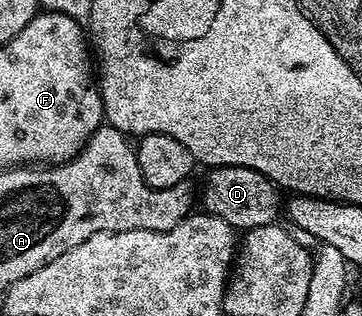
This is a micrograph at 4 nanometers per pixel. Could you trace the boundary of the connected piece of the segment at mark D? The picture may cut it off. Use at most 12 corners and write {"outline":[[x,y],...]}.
{"outline":[[215,166],[205,213],[238,232],[273,226],[279,186],[243,166]]}

